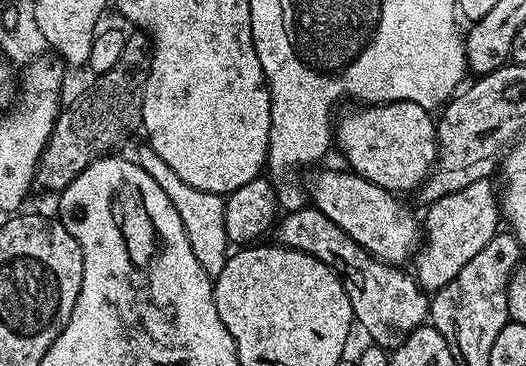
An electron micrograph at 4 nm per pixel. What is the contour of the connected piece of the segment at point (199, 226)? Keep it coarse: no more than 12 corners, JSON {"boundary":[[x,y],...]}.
{"boundary":[[141,145],[135,162],[171,197],[211,277],[231,254],[226,196],[187,185]]}

